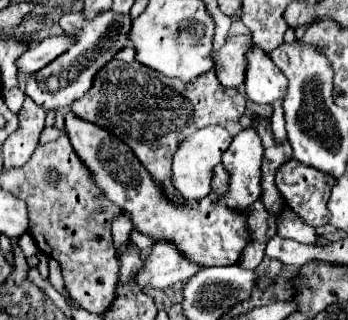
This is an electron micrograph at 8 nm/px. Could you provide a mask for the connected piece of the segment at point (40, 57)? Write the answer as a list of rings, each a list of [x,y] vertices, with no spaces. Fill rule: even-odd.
[[[60,35],[60,37],[48,37],[36,45],[32,45],[22,57],[18,57],[16,67],[18,73],[24,75],[34,75],[42,67],[46,67],[50,61],[54,61],[60,53],[64,53],[70,47],[70,39]]]

